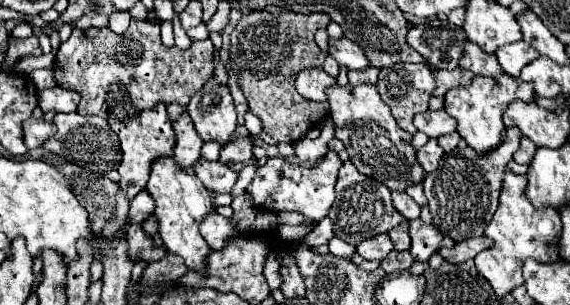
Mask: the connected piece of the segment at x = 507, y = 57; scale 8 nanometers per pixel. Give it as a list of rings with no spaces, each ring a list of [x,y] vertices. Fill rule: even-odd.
[[[518,41],[518,43],[510,43],[510,45],[504,45],[496,51],[496,57],[502,65],[502,69],[512,75],[512,77],[520,77],[520,71],[522,67],[526,67],[526,63],[532,63],[534,59],[540,57],[538,51],[534,51],[534,47],[530,47],[528,43],[524,41]]]

